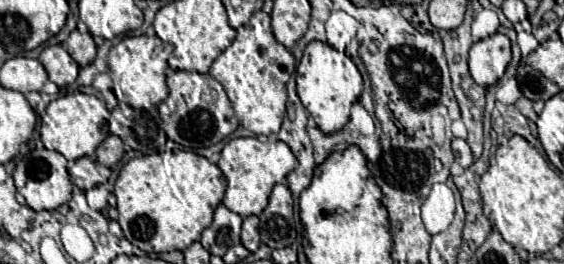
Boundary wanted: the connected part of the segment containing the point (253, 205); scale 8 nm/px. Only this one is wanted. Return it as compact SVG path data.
M239 137L225 143L217 165L227 179L223 205L241 217L249 217L249 215L259 215L267 207L273 185L285 183L287 173L297 167L297 159L291 153L289 145L285 145L283 141L269 143L257 137Z

